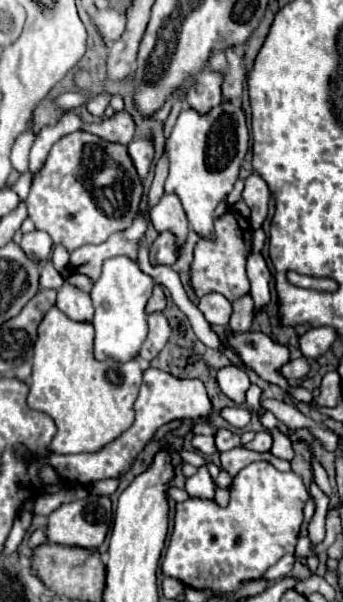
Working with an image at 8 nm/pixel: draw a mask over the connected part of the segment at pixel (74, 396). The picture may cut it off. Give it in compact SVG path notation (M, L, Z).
M53 307L39 325L39 337L35 341L33 355L33 375L29 379L27 405L31 409L47 413L55 425L57 433L51 439L47 451L55 455L77 455L77 453L97 453L111 441L115 441L123 431L133 425L133 403L141 385L139 361L129 361L117 365L117 361L97 361L93 357L93 325L69 321L57 307Z

